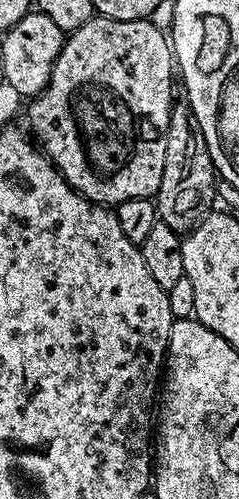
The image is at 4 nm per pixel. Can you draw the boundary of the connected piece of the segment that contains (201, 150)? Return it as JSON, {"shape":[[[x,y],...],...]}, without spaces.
{"shape":[[[173,103],[172,117],[166,130],[166,166],[162,166],[162,182],[154,197],[159,223],[181,234],[193,232],[217,203],[217,179],[218,173],[208,153],[202,126],[198,126],[187,103]]]}

